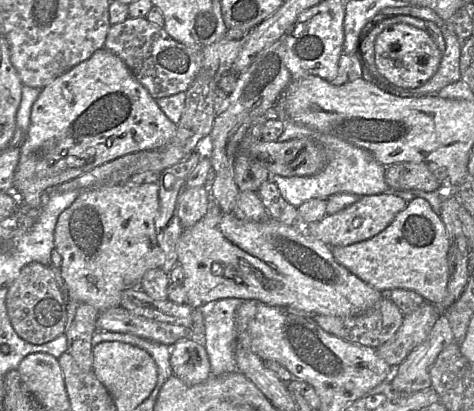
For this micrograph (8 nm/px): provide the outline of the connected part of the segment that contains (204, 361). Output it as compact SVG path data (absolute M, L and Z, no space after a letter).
M190 338L171 346L170 367L173 375L188 385L196 385L211 376L211 366L205 347Z

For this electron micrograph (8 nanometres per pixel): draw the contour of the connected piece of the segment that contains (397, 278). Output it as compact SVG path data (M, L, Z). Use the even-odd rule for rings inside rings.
M415 197L399 212L392 223L374 237L348 246L331 247L335 260L366 284L381 292L407 289L420 294L425 301L438 307L443 303L450 276L448 263L449 239L441 217L423 198Z

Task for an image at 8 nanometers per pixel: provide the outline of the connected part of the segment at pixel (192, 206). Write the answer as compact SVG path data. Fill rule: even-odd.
M205 187L185 188L178 196L177 213L183 229L201 220L209 209L209 190Z

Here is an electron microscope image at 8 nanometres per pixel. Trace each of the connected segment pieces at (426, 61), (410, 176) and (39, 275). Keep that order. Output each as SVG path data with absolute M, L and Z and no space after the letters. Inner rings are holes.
M405 23L390 25L375 40L376 69L382 78L399 88L415 89L426 83L437 71L441 58L441 51L425 31Z
M400 162L386 166L385 182L390 190L432 192L440 182L429 170L427 163Z
M40 263L22 268L7 292L6 310L14 331L31 344L44 344L65 333L67 309L63 294L50 267Z

